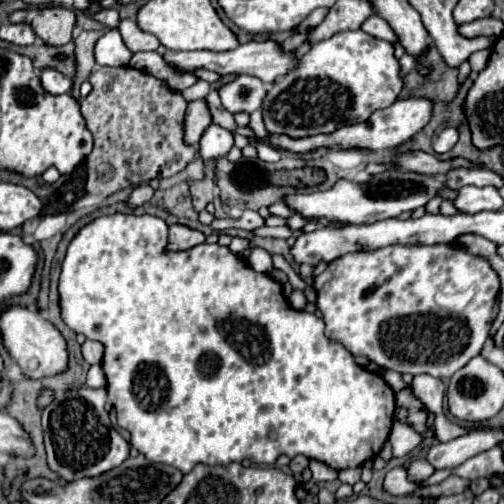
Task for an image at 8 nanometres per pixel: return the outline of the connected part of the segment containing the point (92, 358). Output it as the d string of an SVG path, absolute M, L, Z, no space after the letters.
M87 340L87 342L83 344L83 358L85 358L85 362L89 362L89 364L99 364L101 358L103 358L103 352L105 352L105 348L103 348L101 342Z

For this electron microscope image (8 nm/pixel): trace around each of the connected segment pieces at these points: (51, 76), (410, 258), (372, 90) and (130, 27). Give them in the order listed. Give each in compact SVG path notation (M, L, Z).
M53 68L43 70L43 74L41 74L41 84L43 84L43 88L45 88L49 94L53 94L53 96L71 94L71 90L73 90L73 78L65 76L65 74L61 74L61 72L53 70Z
M391 244L377 252L351 252L315 276L313 286L329 340L343 344L353 356L367 356L381 368L413 376L431 374L435 378L449 378L471 358L479 356L499 308L499 278L495 270L487 260L467 254L465 248L455 244Z
M363 30L337 32L327 40L311 46L299 60L297 68L287 72L281 82L275 82L263 100L263 120L269 132L289 132L289 136L313 136L313 132L333 132L341 124L357 124L367 120L375 110L391 106L403 82L399 78L399 62L393 56L393 46L385 40L373 38Z
M121 20L119 32L121 32L121 36L123 36L125 46L127 46L131 52L157 50L157 48L159 48L157 38L155 38L155 36L149 36L147 32L141 32L141 30L137 28L137 22L135 22L135 20Z

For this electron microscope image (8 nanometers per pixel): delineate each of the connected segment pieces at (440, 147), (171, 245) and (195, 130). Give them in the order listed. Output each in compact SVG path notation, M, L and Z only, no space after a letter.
M445 128L441 134L439 134L439 138L435 140L435 144L433 144L433 152L435 154L445 154L445 152L449 152L453 146L455 146L455 142L459 140L459 132L457 132L457 128Z
M173 224L169 228L169 238L167 238L167 250L173 250L173 252L183 252L183 250L189 250L197 244L203 244L205 242L205 236L197 230L191 230L187 226L181 226L181 224Z
M205 100L189 102L185 118L183 118L183 140L185 144L199 144L201 132L211 124L211 114Z

